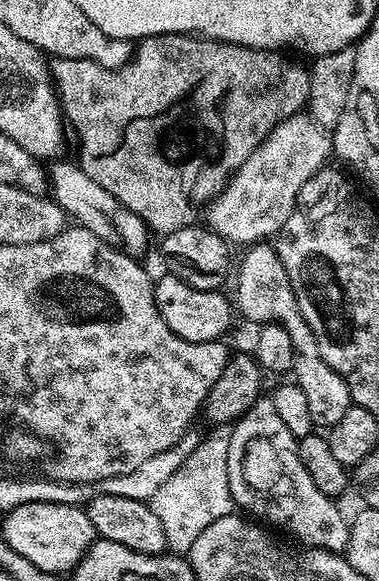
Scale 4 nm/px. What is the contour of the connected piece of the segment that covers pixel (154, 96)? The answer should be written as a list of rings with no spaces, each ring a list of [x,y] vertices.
[[[166,32],[143,37],[138,41],[130,62],[120,68],[106,68],[88,60],[55,58],[50,61],[49,71],[66,123],[79,139],[79,157],[77,157],[79,167],[85,170],[85,174],[89,174],[89,178],[93,178],[93,182],[97,182],[97,186],[109,190],[109,194],[113,194],[113,198],[117,198],[121,206],[133,210],[133,214],[140,216],[152,233],[166,234],[196,223],[195,211],[199,207],[202,209],[208,201],[222,192],[227,181],[241,166],[241,162],[245,162],[245,158],[253,154],[255,147],[285,118],[302,113],[306,109],[311,81],[310,71],[299,64],[290,64],[283,56],[286,55],[282,51],[270,48],[250,48],[244,44],[230,44],[224,40],[212,40],[206,36],[186,32]]]

